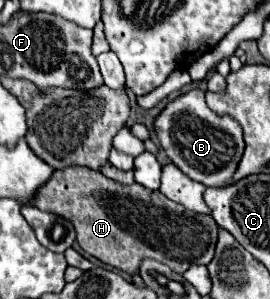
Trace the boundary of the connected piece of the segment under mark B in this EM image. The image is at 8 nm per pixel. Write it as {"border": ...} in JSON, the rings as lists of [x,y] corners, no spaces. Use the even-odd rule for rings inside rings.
{"border":[[[194,88],[176,100],[172,100],[162,114],[154,122],[156,134],[160,138],[162,148],[166,150],[168,158],[192,180],[202,182],[206,186],[218,188],[224,186],[226,180],[238,168],[238,162],[244,152],[242,128],[240,124],[228,114],[216,114],[206,106],[204,90]]]}

